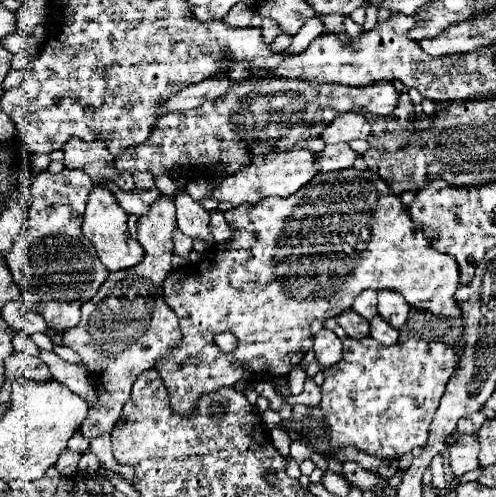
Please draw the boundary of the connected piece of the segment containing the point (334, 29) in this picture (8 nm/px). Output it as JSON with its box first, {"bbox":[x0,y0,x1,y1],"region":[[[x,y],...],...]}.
{"bbox":[320,13,346,33],"region":[[[330,13],[330,15],[320,17],[320,21],[324,23],[324,33],[346,33],[342,19],[344,19],[344,17],[340,17],[340,15],[336,15],[336,13]]]}

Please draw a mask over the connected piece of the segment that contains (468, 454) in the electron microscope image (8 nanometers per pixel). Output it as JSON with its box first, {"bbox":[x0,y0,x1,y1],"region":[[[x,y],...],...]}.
{"bbox":[450,435,478,475],"region":[[[460,435],[450,445],[450,467],[454,475],[464,475],[466,471],[478,469],[478,439],[474,435]]]}

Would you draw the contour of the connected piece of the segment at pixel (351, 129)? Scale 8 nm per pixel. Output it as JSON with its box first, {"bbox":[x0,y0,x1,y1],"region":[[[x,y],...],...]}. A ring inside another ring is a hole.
{"bbox":[320,113,370,145],"region":[[[342,113],[336,117],[320,135],[326,145],[348,143],[354,139],[366,139],[370,135],[370,125],[362,113]]]}

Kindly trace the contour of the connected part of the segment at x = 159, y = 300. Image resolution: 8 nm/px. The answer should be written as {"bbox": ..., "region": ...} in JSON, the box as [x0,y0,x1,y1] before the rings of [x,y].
{"bbox":[64,195,180,439],"region":[[[160,195],[152,207],[138,217],[138,243],[144,249],[144,261],[140,265],[136,265],[134,269],[128,271],[118,271],[118,273],[110,273],[108,281],[98,289],[96,297],[88,303],[82,305],[82,319],[76,327],[68,329],[68,333],[64,333],[64,345],[74,349],[80,357],[82,363],[88,367],[92,385],[98,391],[98,405],[90,407],[86,421],[80,427],[80,433],[86,439],[94,439],[102,433],[110,433],[122,413],[122,405],[130,395],[132,389],[132,381],[136,381],[136,377],[154,367],[156,357],[166,355],[170,349],[174,349],[180,339],[180,327],[178,327],[178,317],[174,315],[174,311],[166,305],[164,297],[162,297],[162,279],[160,275],[170,275],[172,273],[172,233],[176,229],[176,209],[174,209],[174,197],[172,195]]]}

